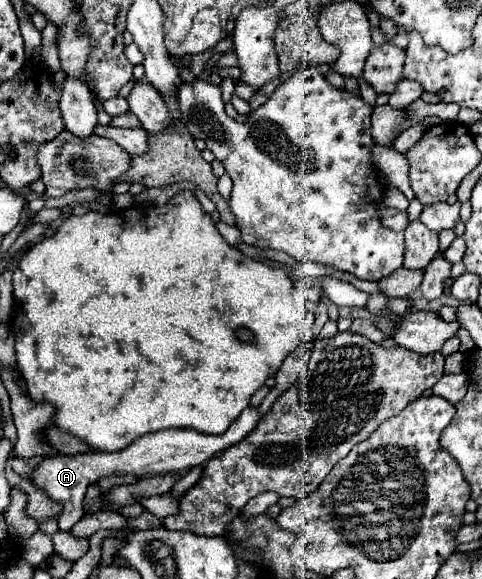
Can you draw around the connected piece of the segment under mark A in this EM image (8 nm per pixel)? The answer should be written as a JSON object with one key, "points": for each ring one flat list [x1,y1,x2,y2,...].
{"points":[[247,408,231,428,223,436,203,436,201,432,193,430,163,430,155,434,143,436,143,440,135,440,131,446,127,446,121,452,85,452,85,454,75,454,75,456,47,456,31,474,31,482,45,490,53,500,63,502,63,514,58,519,58,529,70,531,75,522,83,516,83,501,85,490,89,484,105,478,105,476,159,476,159,474,169,474,175,470,185,470,199,466,213,458,215,454,223,452,225,448,241,442,259,422,259,412,257,408]]}

